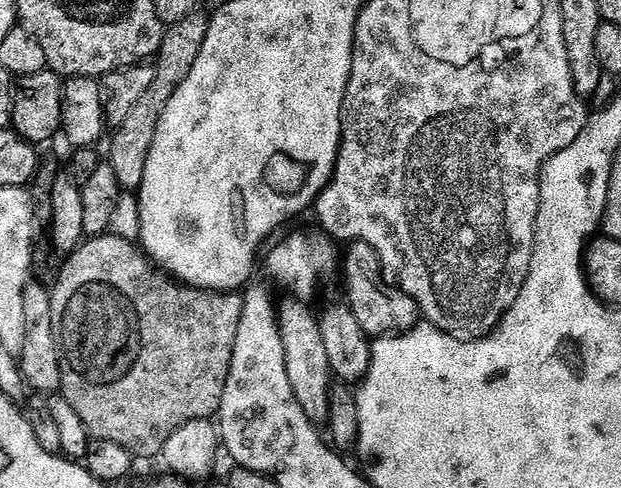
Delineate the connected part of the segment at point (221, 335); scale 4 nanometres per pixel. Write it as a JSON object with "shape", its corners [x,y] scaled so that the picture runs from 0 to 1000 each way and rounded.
{"shape":[[[169,477],[130,496],[129,504],[105,529],[110,533],[90,572],[90,588],[82,590],[84,633],[93,648],[93,684],[100,697],[100,727],[106,738],[106,801],[148,895],[169,908],[196,912],[219,936],[256,934],[267,904],[274,904],[274,887],[314,859],[341,859],[353,844],[357,805],[364,805],[364,781],[370,773],[377,703],[383,691],[383,662],[390,658],[393,605],[304,584],[295,576],[282,580],[274,566],[262,564],[209,492],[187,480]]]}

